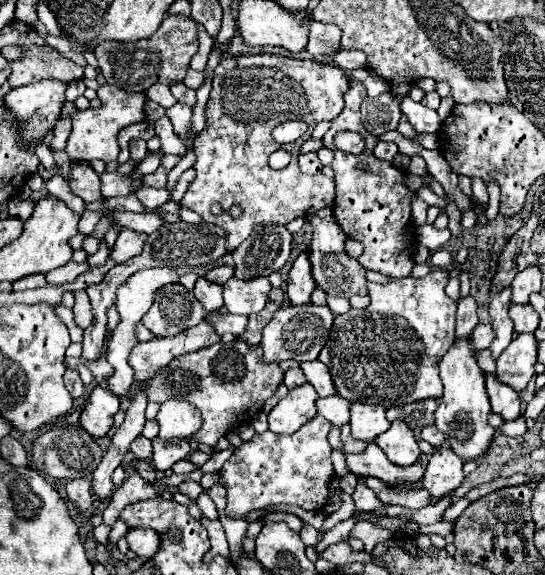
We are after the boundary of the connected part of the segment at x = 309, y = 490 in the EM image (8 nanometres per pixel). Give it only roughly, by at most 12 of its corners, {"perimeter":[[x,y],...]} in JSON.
{"perimeter":[[331,425],[265,431],[223,465],[225,515],[321,509]]}

